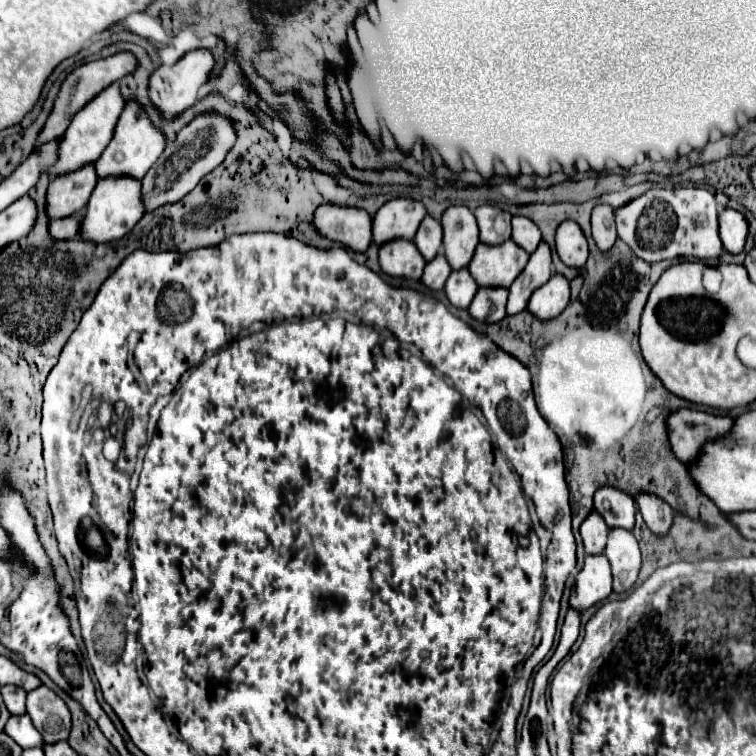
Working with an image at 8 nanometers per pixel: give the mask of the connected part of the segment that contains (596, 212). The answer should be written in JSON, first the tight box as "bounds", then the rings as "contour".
{"bounds":[590,206,618,252],"contour":[[[594,206],[592,216],[590,216],[590,224],[592,224],[592,238],[596,242],[596,246],[604,252],[608,248],[614,246],[614,242],[618,240],[616,236],[616,226],[614,226],[614,208],[612,206]]]}

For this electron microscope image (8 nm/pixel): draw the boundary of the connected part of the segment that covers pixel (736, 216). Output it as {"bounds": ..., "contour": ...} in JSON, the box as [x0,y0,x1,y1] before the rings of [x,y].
{"bounds":[718,210,748,254],"contour":[[[724,210],[718,216],[718,232],[720,232],[720,240],[726,252],[730,254],[742,252],[746,244],[746,236],[748,236],[748,224],[740,212]]]}

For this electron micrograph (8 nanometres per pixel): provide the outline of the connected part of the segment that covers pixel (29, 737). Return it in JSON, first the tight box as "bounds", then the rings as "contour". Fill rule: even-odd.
{"bounds":[4,716,42,748],"contour":[[[10,716],[4,734],[8,734],[20,748],[34,748],[34,746],[42,746],[42,738],[40,732],[36,728],[32,728],[32,722],[28,720],[28,716]]]}

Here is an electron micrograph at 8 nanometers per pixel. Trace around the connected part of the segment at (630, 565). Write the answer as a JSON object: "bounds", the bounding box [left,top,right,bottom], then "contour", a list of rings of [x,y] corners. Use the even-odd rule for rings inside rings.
{"bounds":[604,528,642,594],"contour":[[[624,528],[610,530],[604,554],[612,566],[614,592],[620,594],[630,590],[638,578],[640,564],[642,564],[638,540],[634,538],[634,534]]]}

